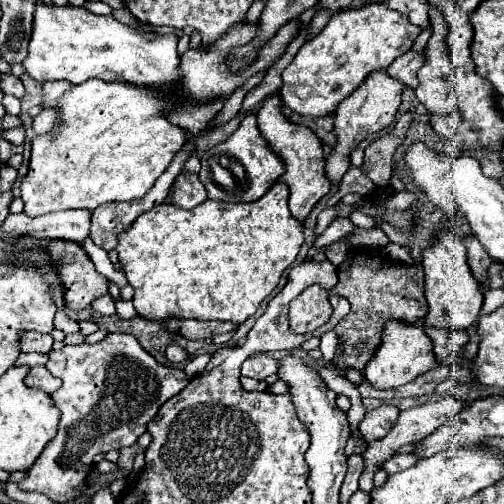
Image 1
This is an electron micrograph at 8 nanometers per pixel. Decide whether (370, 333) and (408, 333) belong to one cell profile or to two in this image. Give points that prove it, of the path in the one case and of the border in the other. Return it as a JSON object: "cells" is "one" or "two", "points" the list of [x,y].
{"cells":"two","points":[[363,372],[368,360],[373,358],[376,348],[380,345],[383,325],[387,321],[394,319],[395,321],[418,323]]}

